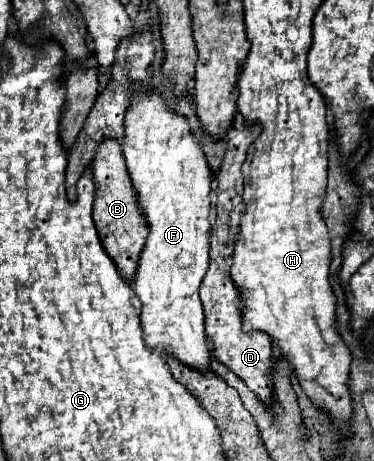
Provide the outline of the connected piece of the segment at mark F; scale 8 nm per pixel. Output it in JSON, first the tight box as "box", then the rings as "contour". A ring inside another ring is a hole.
{"box":[124,89,212,371],"contour":[[[148,89],[148,91],[136,91],[132,93],[132,105],[126,113],[124,123],[124,157],[126,165],[132,177],[132,183],[138,191],[138,205],[142,207],[142,213],[148,219],[150,235],[146,241],[146,247],[142,251],[136,279],[132,283],[132,289],[142,301],[142,315],[140,325],[144,331],[146,347],[156,349],[160,355],[172,355],[176,361],[184,363],[186,367],[192,367],[196,371],[210,371],[210,345],[204,333],[204,311],[198,297],[200,283],[208,271],[210,263],[210,185],[212,185],[212,169],[206,163],[206,157],[190,133],[190,125],[184,117],[172,113],[164,99]]]}

